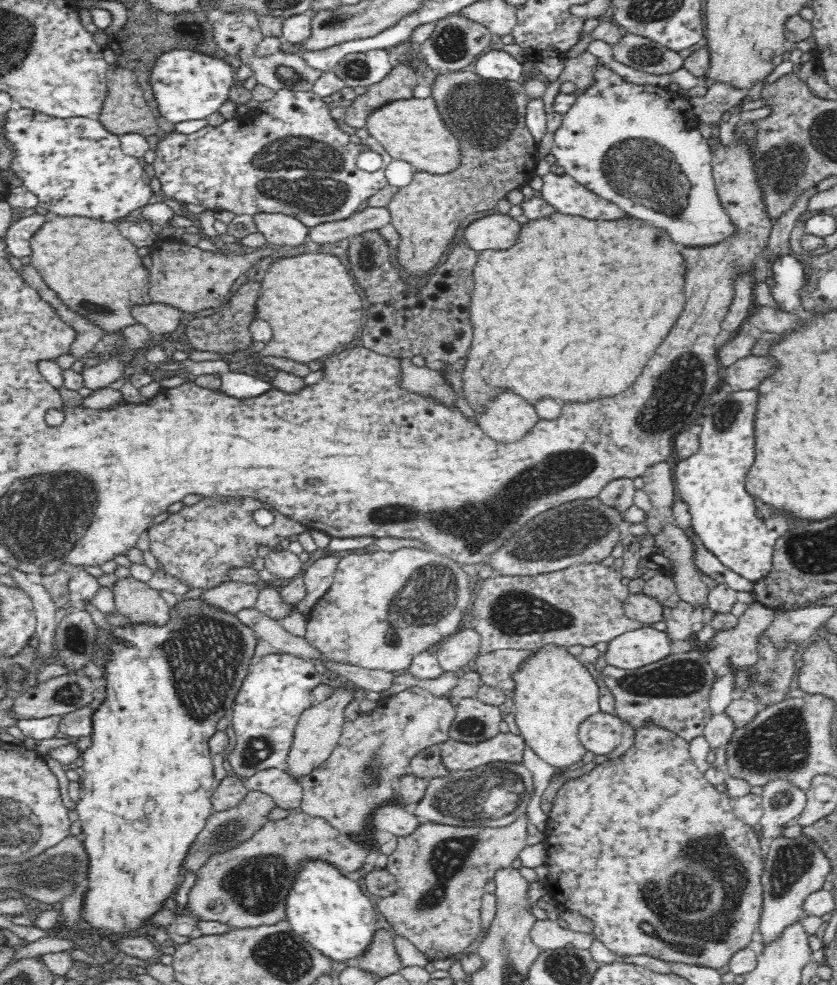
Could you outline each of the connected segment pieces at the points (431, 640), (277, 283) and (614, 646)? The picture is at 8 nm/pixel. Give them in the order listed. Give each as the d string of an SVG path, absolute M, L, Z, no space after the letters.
M402 547L393 551L373 549L366 554L342 557L334 574L330 590L308 612L306 642L325 660L362 668L394 672L406 670L413 657L434 648L451 633L466 626L467 610L474 604L479 565L462 565L435 551L420 547Z
M299 254L275 260L261 280L261 296L256 302L257 318L267 322L274 330L272 340L260 350L260 356L284 357L307 364L322 356L334 355L350 344L358 330L362 330L365 310L362 298L356 292L354 280L348 274L340 258L332 254Z
M644 626L613 638L604 652L606 662L630 670L659 662L672 654L672 643L666 631Z

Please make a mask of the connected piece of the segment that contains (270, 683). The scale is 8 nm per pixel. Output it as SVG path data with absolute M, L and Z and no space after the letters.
M282 652L270 653L248 667L231 708L234 748L224 755L229 774L246 780L256 772L278 768L288 771L295 729L300 715L315 704L311 690L322 684L314 661Z

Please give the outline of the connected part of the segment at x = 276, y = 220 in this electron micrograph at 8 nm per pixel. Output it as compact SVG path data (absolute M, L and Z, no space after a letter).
M282 213L253 214L252 220L260 234L264 234L271 247L304 245L308 229L297 218Z

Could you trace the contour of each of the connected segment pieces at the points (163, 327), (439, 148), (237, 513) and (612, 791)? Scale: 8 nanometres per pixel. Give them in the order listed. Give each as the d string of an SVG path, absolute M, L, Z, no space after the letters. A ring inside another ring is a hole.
M152 304L138 305L132 310L138 324L145 326L152 334L170 334L176 332L184 320L183 311L174 305Z
M412 98L396 100L374 111L366 125L372 141L378 141L393 160L404 160L418 172L442 175L454 172L462 164L460 137L442 119L435 100Z
M204 497L194 506L184 506L176 514L171 514L161 524L152 525L147 531L149 534L149 550L164 568L166 574L174 577L186 585L186 587L204 588L209 590L217 588L231 582L230 570L238 568L250 568L258 560L259 548L266 547L269 550L279 548L280 542L285 538L290 538L292 534L302 534L306 530L300 522L281 514L278 510L265 504L257 497L231 497L226 502L221 502L217 497ZM266 509L274 515L274 523L268 527L258 526L254 520L256 510Z
M645 727L635 732L634 744L621 756L607 759L590 772L562 784L553 800L544 830L547 846L548 877L545 884L550 896L563 904L568 911L579 912L594 924L593 937L604 944L617 958L648 956L668 963L693 965L702 968L724 968L733 957L750 946L752 935L759 930L763 910L763 872L760 839L755 830L741 821L734 812L732 798L716 791L700 773L691 758L689 743L668 730Z

